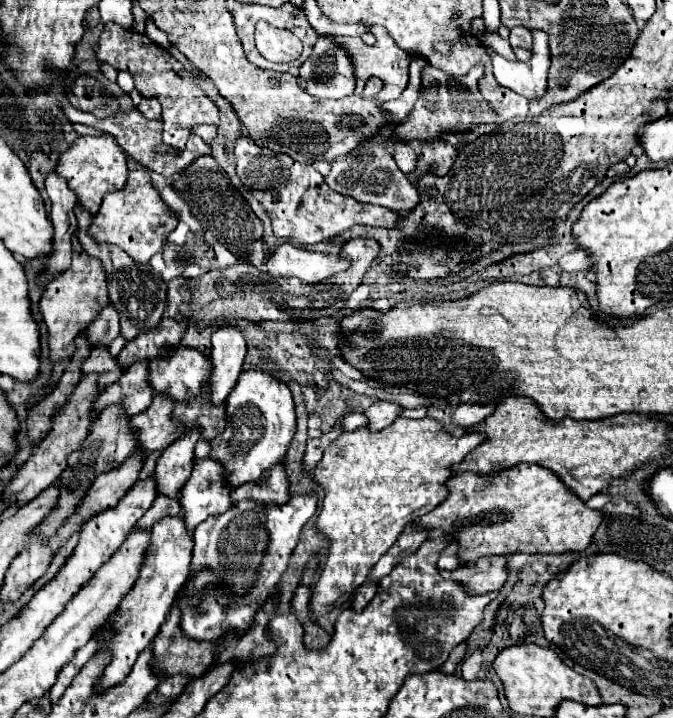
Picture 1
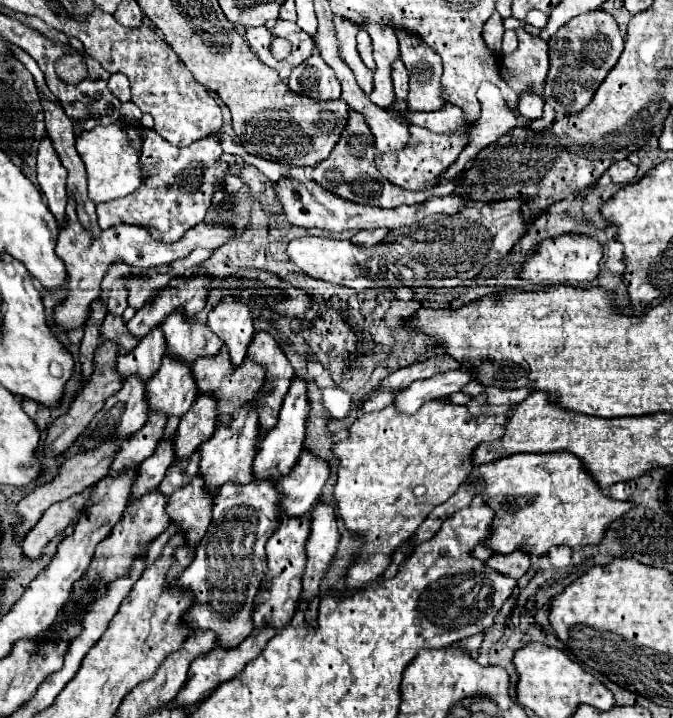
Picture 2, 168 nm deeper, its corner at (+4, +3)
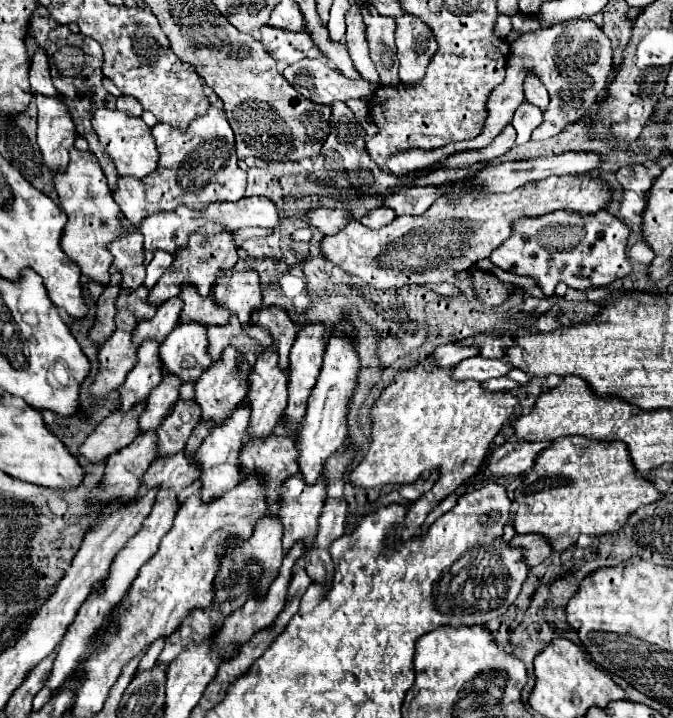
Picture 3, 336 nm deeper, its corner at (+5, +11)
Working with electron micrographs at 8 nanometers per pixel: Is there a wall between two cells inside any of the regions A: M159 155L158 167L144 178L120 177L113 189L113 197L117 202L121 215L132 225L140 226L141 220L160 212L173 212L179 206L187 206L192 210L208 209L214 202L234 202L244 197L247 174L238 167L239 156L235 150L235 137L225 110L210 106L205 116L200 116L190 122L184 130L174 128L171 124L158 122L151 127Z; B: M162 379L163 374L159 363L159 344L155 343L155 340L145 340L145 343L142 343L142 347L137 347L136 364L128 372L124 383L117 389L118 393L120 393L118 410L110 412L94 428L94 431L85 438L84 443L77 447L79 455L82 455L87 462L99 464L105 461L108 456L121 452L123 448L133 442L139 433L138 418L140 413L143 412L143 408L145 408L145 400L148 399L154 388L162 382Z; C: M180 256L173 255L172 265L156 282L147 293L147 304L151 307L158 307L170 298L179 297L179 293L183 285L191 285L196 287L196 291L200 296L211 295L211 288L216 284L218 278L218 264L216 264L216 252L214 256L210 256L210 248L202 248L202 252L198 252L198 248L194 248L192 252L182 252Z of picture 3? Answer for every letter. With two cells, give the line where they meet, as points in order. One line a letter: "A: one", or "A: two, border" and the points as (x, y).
A: one
B: two, border (144, 402), (136, 403), (125, 412), (118, 410)
C: one

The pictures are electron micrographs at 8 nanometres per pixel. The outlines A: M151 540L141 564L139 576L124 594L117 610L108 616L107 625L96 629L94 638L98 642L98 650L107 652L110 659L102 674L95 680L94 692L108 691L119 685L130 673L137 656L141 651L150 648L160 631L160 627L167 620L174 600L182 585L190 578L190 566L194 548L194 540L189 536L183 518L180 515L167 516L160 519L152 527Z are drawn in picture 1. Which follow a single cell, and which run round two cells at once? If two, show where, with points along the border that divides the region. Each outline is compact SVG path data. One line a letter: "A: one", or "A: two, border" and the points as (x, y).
A: one

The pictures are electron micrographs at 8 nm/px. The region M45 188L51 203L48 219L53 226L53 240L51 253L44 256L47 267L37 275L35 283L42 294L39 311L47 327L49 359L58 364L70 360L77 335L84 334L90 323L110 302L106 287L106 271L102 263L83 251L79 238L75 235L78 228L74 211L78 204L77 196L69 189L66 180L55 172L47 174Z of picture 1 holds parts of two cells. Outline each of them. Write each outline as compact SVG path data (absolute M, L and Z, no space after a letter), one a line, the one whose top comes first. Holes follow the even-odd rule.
M55 172L48 173L47 179L45 179L45 188L47 189L46 194L48 200L51 203L50 209L48 210L48 219L51 220L53 226L53 240L51 243L51 253L44 256L45 265L47 265L47 267L45 267L45 271L41 271L35 279L35 283L37 283L41 294L44 294L51 282L57 278L58 275L64 273L68 266L70 266L70 263L72 263L72 238L74 238L76 229L78 228L74 211L78 204L77 196L69 189L66 180Z
M75 235L72 238L72 263L51 282L39 301L39 311L47 327L49 359L54 364L70 360L77 335L84 334L90 323L109 303L106 271L101 262L83 251L79 238Z

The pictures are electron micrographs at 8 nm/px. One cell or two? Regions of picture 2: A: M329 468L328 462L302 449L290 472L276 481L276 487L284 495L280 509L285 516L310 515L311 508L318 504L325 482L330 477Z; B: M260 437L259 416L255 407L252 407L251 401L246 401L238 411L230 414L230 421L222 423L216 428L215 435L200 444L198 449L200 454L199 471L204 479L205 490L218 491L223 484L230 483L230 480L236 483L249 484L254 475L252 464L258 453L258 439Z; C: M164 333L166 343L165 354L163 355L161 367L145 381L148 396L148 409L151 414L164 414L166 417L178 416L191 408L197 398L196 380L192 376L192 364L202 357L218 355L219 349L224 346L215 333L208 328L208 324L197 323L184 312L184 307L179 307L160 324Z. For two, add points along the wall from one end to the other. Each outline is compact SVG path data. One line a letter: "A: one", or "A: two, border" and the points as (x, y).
A: one
B: one
C: two, border (165, 354), (181, 360), (190, 366)

